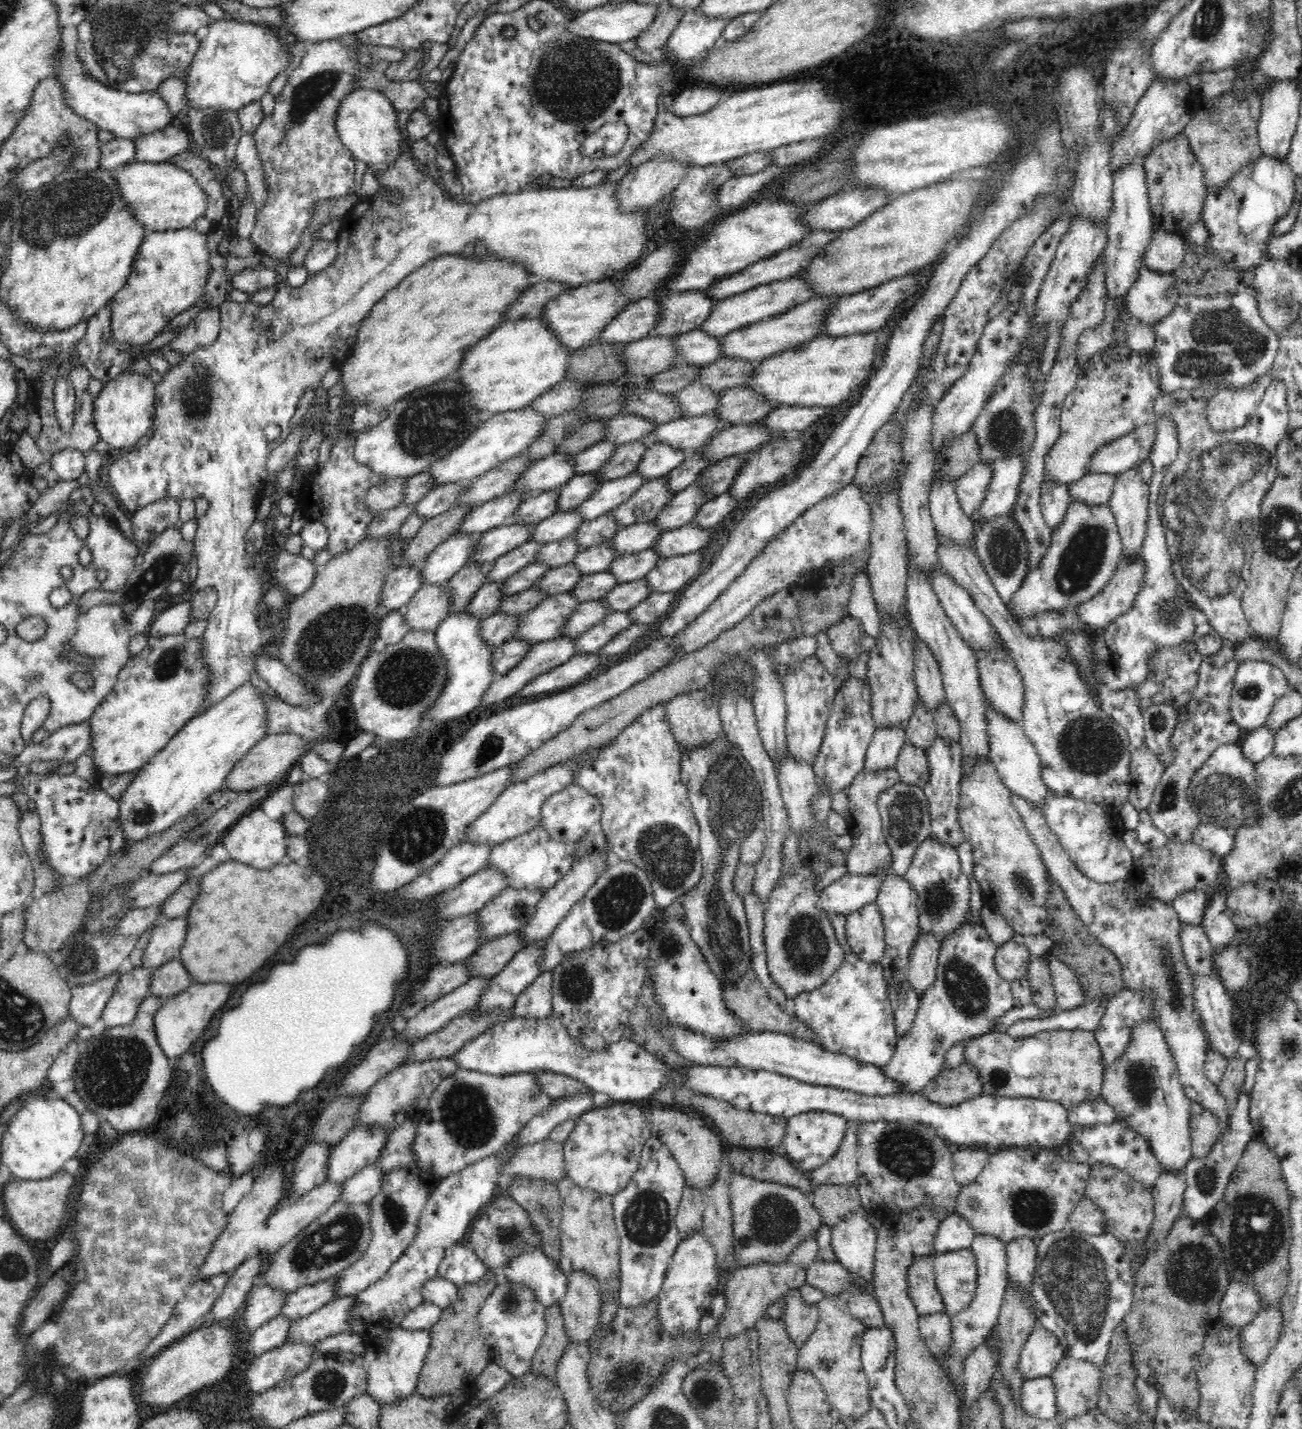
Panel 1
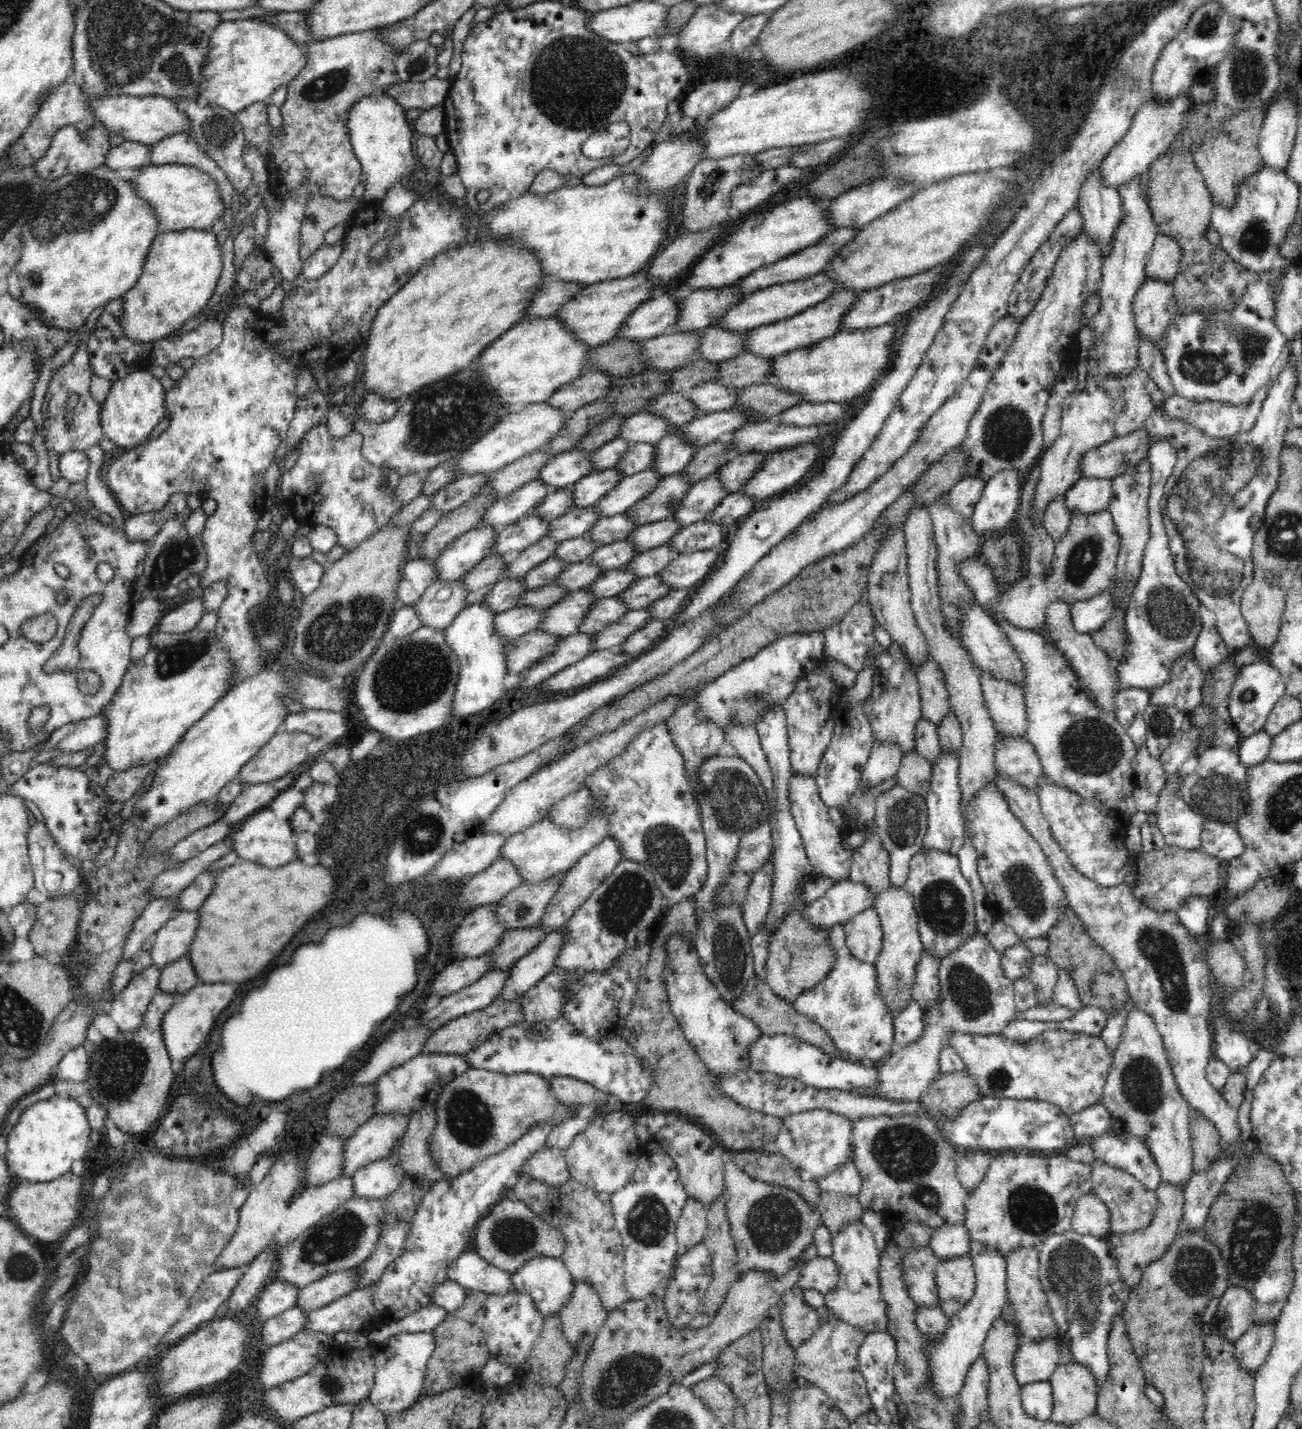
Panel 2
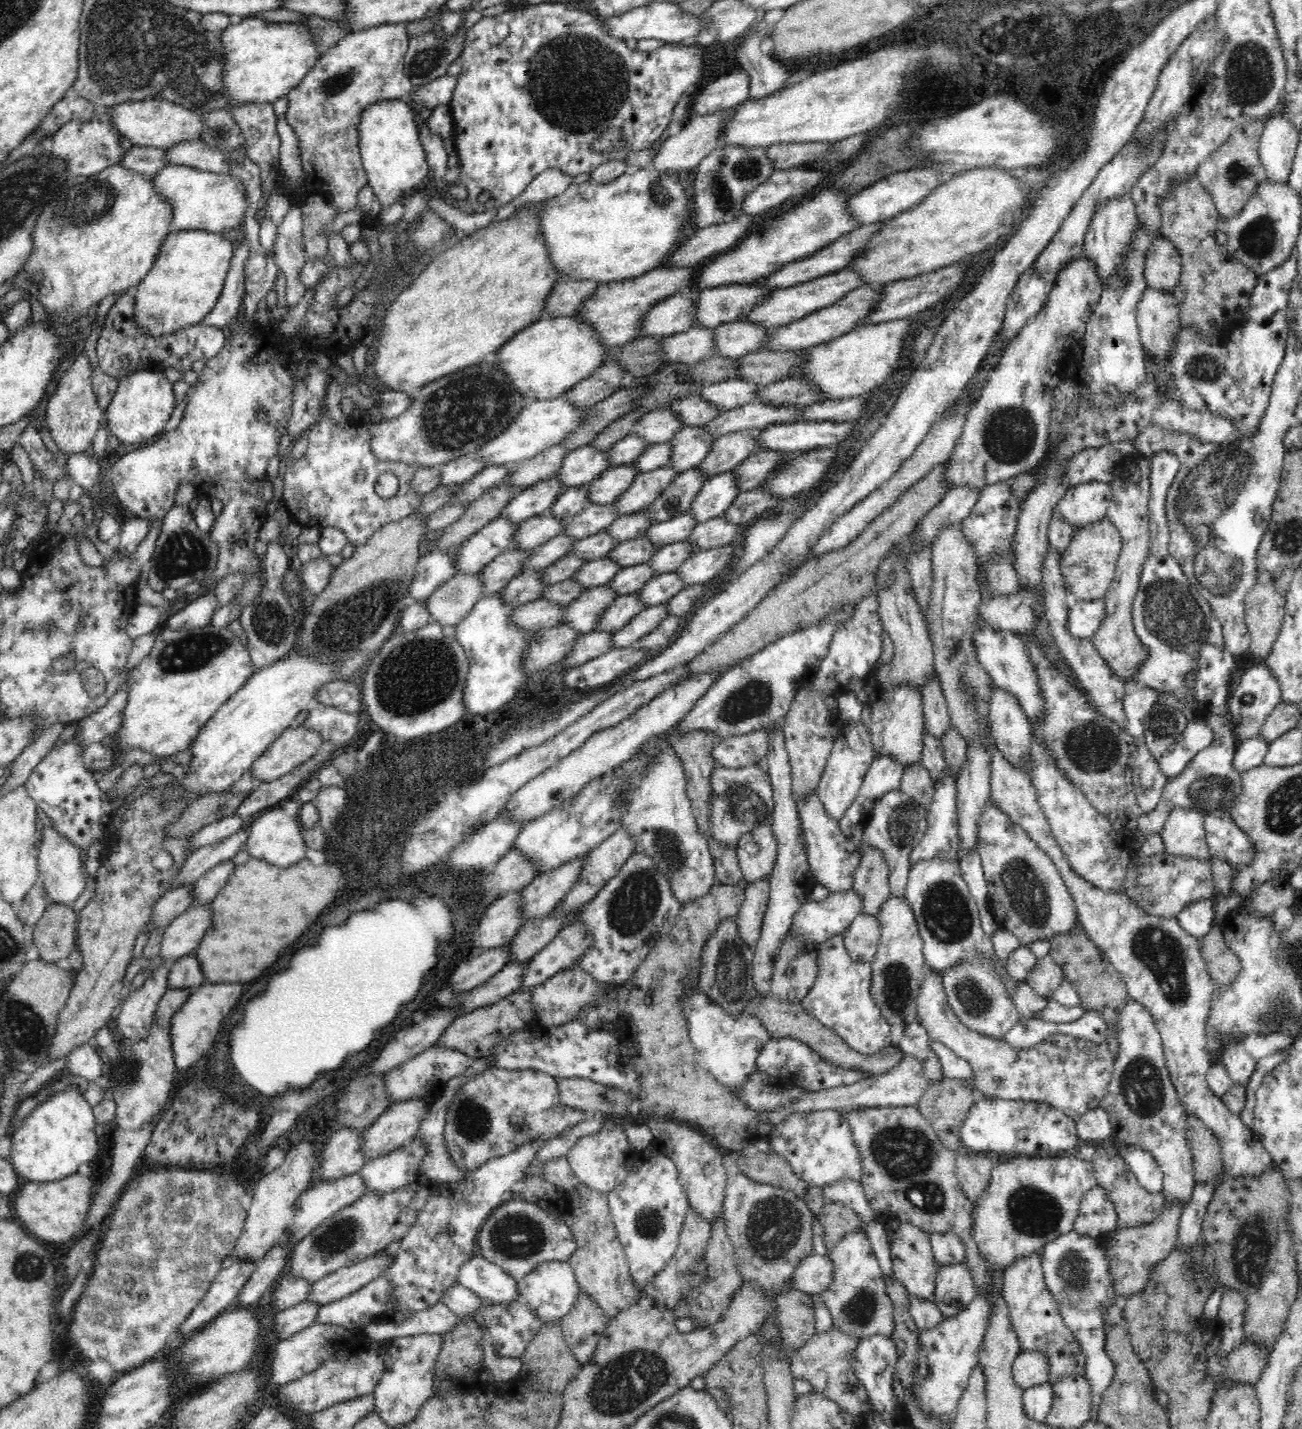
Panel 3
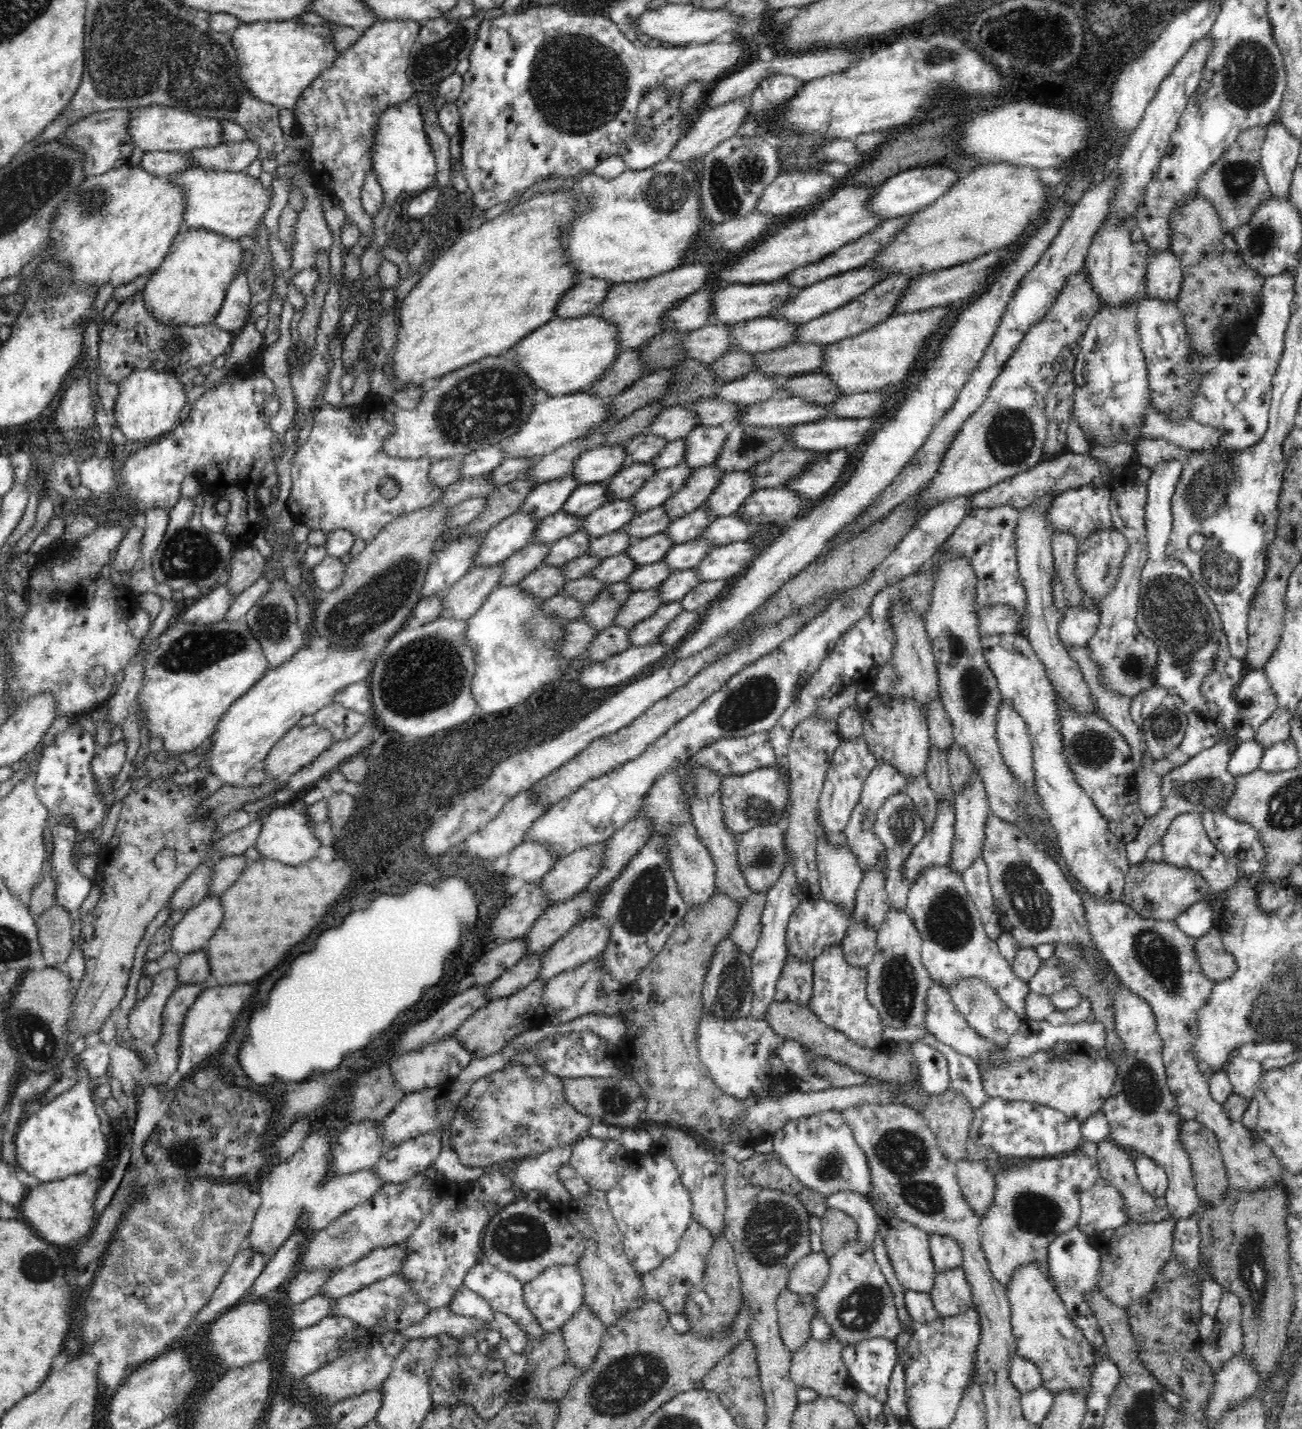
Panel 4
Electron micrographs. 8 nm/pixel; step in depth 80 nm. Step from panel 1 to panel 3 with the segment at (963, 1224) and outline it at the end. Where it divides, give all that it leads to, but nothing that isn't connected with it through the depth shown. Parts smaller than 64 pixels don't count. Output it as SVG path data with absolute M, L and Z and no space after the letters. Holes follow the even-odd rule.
M948 1232L929 1233L931 1248L938 1266L958 1264L965 1261L966 1244L962 1243L958 1234Z

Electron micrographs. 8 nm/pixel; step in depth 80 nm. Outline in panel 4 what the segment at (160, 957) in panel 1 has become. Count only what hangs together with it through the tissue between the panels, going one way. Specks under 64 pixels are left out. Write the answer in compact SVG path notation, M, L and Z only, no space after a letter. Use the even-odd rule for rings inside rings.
M206 896L200 904L185 911L184 916L175 924L170 939L170 950L180 956L186 956L189 953L194 953L202 949L202 946L207 944L206 940L216 932L216 928L218 928L218 924L222 922L222 919L223 906L221 905L219 897Z

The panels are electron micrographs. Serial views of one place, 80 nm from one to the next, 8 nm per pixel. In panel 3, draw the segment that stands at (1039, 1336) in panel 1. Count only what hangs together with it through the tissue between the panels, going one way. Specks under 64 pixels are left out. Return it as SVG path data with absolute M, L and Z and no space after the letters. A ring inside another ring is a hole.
M1021 1349L1015 1358L1013 1379L1022 1390L1037 1384L1050 1381L1050 1369L1048 1369L1048 1355L1040 1351L1026 1351Z

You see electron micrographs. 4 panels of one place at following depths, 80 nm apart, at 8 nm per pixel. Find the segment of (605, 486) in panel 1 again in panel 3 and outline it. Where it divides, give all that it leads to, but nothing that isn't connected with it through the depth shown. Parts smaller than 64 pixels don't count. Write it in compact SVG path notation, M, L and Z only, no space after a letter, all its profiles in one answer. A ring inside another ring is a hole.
M669 466L657 468L650 472L638 473L630 488L616 498L614 507L618 515L628 515L650 505L652 501L660 497L660 492L674 482L674 476L678 476L679 470Z

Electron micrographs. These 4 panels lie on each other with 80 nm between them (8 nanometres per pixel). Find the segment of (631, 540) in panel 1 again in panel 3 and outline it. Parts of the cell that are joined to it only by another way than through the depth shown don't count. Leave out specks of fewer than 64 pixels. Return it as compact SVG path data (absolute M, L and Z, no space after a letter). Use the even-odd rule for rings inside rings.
M684 514L670 521L657 522L654 528L646 532L646 539L654 542L656 547L672 544L678 541L687 541L688 535L698 526L698 521L690 514Z

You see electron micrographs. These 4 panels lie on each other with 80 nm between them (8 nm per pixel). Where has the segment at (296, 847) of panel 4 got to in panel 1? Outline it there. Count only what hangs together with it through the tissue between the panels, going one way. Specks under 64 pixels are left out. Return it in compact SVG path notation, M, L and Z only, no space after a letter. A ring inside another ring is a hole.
M254 808L242 815L234 824L227 826L221 835L220 843L227 848L232 861L260 869L270 869L278 863L287 861L286 841L289 833L286 831L282 819L272 820L260 808Z

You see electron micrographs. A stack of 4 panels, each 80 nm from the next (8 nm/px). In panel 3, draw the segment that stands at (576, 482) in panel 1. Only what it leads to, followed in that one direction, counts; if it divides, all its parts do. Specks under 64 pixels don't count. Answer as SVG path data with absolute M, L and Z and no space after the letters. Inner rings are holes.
M620 465L607 468L600 478L582 486L588 490L590 503L608 505L616 502L618 496L622 496L634 478L638 476L637 470L631 465Z

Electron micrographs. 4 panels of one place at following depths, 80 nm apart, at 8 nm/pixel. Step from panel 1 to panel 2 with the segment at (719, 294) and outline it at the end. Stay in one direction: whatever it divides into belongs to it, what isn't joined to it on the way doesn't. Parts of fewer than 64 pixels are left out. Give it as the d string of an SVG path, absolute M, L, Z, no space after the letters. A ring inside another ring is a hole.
M846 227L832 229L820 238L816 244L802 248L802 250L790 254L790 256L785 256L772 264L765 264L764 266L754 270L754 272L750 272L748 276L744 276L744 278L735 282L733 288L735 288L736 291L740 291L740 294L748 294L756 290L764 290L763 288L768 288L768 286L773 284L795 281L824 272L825 268L829 265L830 259L835 257L837 250L843 244L846 244L855 235L856 231L858 231L858 229Z

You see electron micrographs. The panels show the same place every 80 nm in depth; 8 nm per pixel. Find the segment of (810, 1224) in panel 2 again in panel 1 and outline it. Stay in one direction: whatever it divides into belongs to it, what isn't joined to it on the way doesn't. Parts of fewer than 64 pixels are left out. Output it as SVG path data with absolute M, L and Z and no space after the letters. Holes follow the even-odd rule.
M733 1170L730 1176L730 1202L733 1220L733 1242L735 1262L738 1267L754 1263L783 1263L798 1244L808 1240L812 1234L816 1235L822 1224L817 1208L813 1205L813 1193L800 1189L768 1182L744 1175Z

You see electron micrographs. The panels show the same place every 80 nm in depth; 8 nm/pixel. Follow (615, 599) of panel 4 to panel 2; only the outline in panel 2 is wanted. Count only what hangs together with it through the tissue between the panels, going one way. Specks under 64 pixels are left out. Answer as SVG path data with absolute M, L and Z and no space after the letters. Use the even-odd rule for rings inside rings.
M585 589L566 593L558 602L544 609L544 620L538 626L538 632L558 637L577 634L578 626L596 599L600 598Z

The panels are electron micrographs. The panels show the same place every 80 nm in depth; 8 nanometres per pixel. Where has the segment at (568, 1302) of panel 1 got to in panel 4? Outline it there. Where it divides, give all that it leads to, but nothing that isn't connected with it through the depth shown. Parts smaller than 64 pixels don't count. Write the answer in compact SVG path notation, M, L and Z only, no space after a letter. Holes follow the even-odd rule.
M586 1303L562 1325L566 1356L581 1372L594 1364L607 1327Z

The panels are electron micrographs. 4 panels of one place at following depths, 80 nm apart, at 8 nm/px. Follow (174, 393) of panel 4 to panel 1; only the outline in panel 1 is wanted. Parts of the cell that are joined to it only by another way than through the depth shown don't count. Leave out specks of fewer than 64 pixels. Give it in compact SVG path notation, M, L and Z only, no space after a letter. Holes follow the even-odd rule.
M124 372L118 378L103 384L93 404L94 426L109 448L133 446L148 432L155 411L155 384L143 373Z

